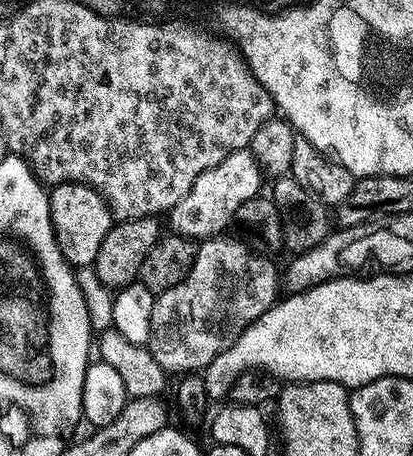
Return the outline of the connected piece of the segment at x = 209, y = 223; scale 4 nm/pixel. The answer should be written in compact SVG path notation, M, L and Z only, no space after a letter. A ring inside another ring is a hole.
M250 149L238 150L225 156L221 164L201 172L193 188L189 188L189 192L185 192L185 196L181 196L181 200L169 211L170 229L181 237L192 240L206 240L222 235L226 231L223 229L234 223L237 208L241 208L245 200L260 193L259 185L262 182L265 182L264 175Z

